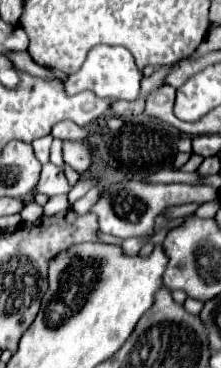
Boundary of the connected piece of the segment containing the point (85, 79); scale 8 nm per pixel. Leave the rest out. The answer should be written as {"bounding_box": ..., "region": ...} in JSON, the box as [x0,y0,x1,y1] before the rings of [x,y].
{"bounding_box":[65,45,141,99],"region":[[[95,45],[83,63],[83,67],[69,75],[65,81],[67,93],[79,93],[81,89],[91,89],[99,97],[111,97],[111,99],[137,99],[139,95],[139,81],[141,73],[135,67],[133,55],[125,47],[111,47],[111,45]]]}

